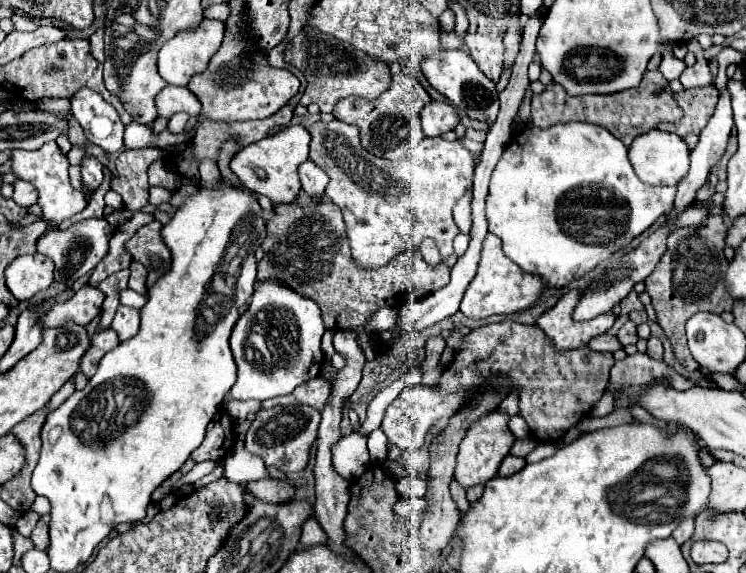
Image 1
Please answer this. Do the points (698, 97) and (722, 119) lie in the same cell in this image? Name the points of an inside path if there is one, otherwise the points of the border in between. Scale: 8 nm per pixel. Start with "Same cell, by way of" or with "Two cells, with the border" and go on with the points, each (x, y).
Two cells, with the border (692, 149), (698, 144), (700, 133), (714, 114), (720, 98), (719, 92)

